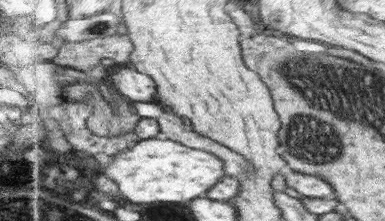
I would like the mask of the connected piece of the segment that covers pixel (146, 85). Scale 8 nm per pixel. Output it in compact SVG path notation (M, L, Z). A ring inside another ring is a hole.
M121 68L116 73L109 73L108 83L125 98L135 102L151 102L157 98L157 84L148 74L142 74L133 68Z

